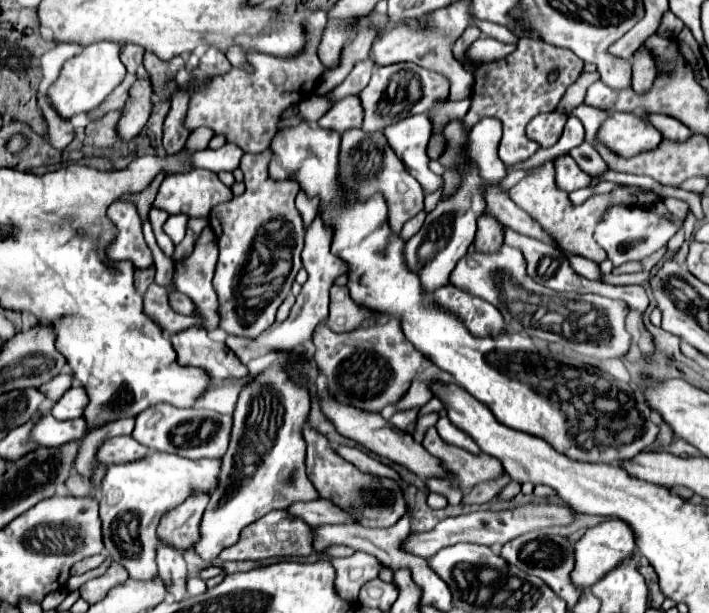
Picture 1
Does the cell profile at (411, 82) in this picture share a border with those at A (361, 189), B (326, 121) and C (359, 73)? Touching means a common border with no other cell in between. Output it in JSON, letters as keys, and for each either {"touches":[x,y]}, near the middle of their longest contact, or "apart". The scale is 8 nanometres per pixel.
{"A":{"touches":[369,132]},"B":{"touches":[361,110]},"C":{"touches":[368,81]}}

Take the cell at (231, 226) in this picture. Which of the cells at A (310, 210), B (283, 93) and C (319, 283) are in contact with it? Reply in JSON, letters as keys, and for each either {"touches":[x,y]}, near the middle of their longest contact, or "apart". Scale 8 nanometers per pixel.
{"A":{"touches":[298,211]},"B":{"touches":[255,153]},"C":{"touches":[251,336]}}

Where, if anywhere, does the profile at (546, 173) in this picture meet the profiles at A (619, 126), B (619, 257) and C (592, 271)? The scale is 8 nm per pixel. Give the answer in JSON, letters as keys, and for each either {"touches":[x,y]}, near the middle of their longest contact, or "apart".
{"A":"apart","B":{"touches":[600,219]},"C":{"touches":[582,256]}}

